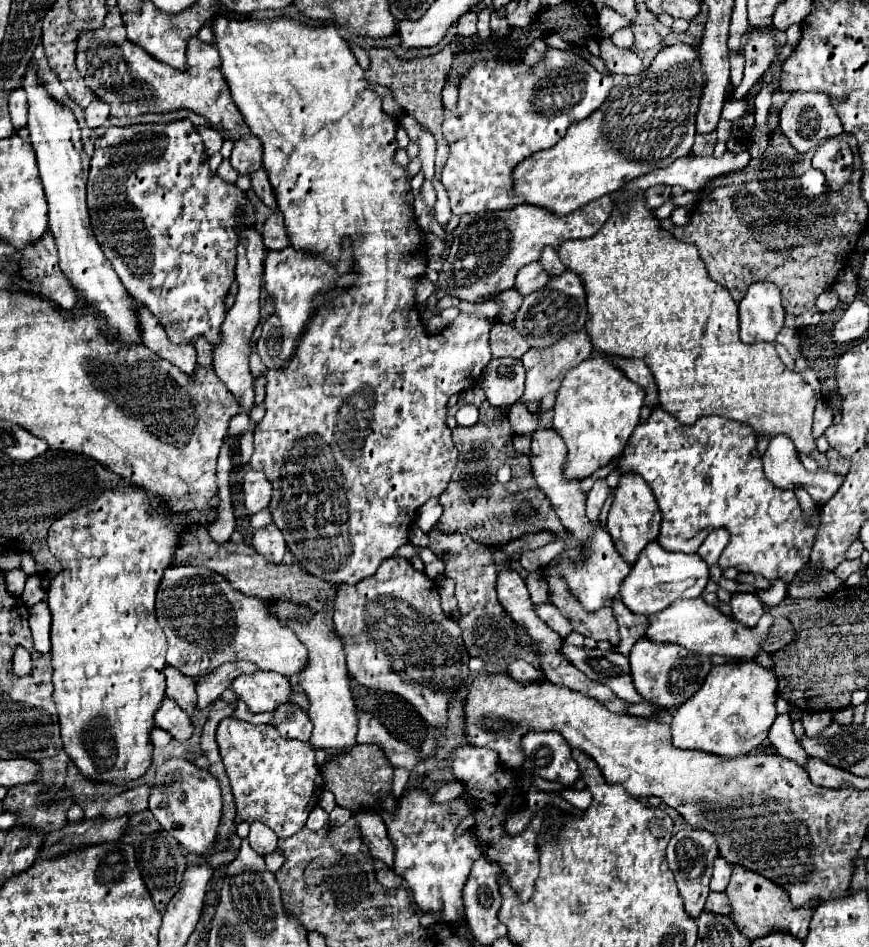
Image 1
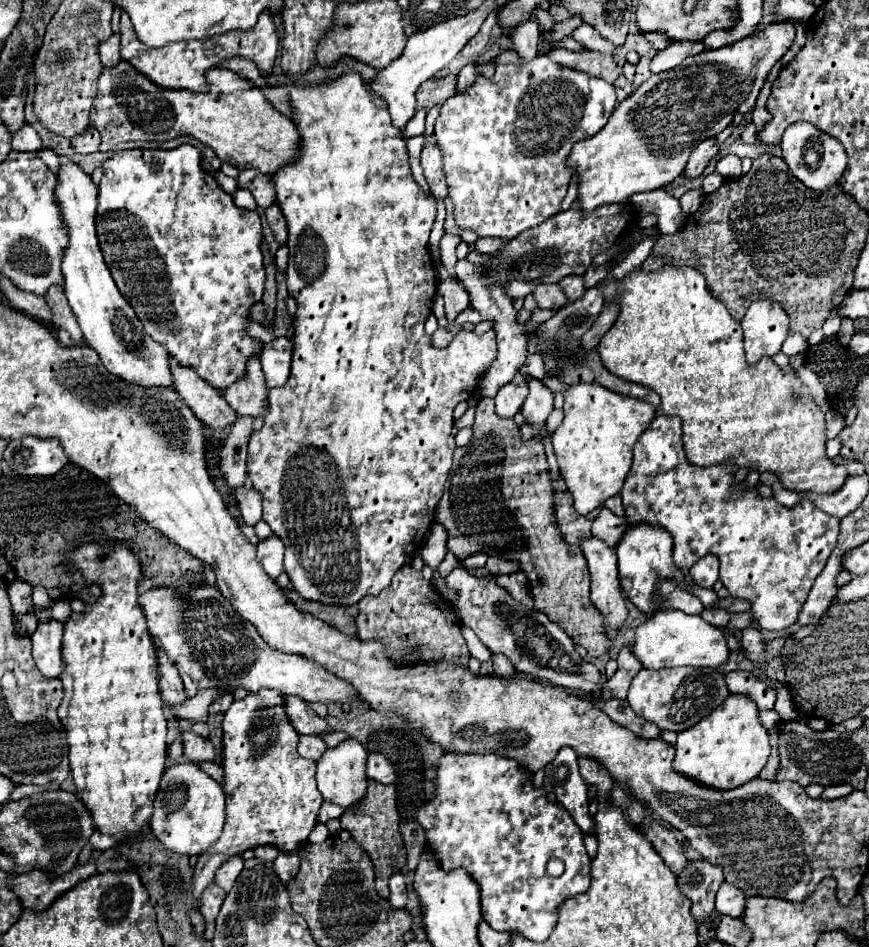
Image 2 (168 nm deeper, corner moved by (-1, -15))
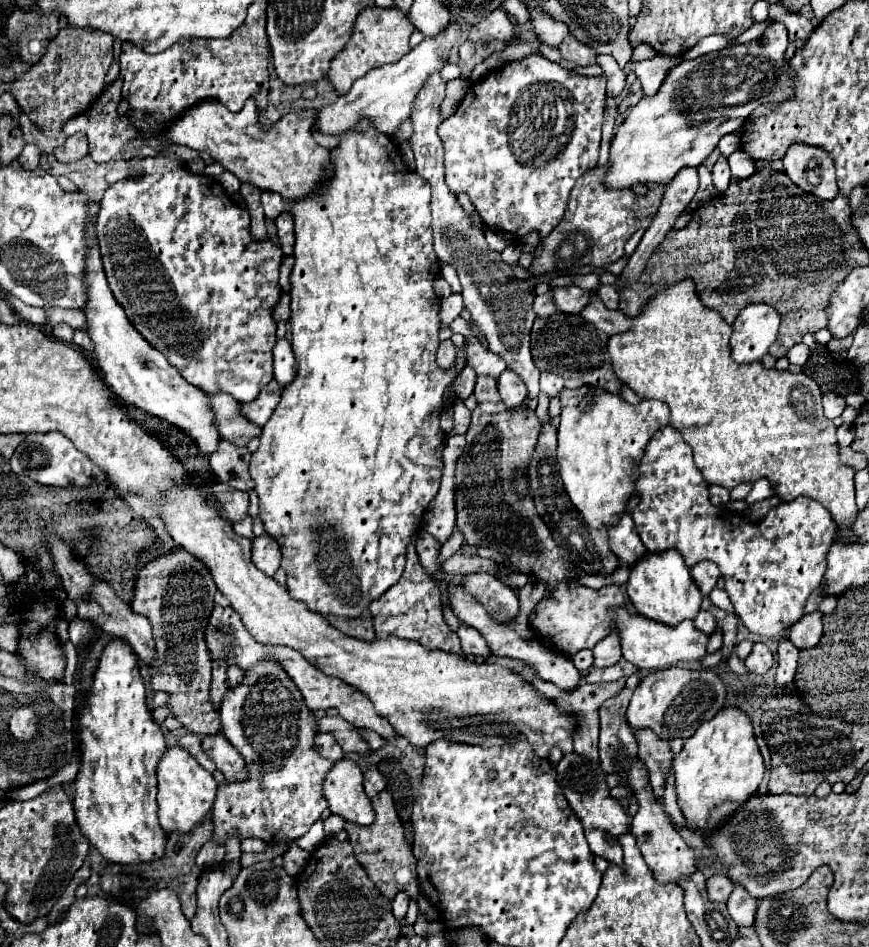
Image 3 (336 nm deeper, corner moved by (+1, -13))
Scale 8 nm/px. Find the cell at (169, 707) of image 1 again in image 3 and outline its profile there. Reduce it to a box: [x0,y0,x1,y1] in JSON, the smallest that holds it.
[201,734,247,782]

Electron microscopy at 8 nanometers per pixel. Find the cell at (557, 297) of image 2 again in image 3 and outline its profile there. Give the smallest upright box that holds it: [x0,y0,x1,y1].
[553,286,587,314]

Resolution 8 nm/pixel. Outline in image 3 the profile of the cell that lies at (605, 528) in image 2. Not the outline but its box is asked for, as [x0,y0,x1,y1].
[607,514,645,564]

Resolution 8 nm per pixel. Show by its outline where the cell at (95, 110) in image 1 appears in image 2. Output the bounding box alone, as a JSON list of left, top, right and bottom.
[71,128,101,154]

